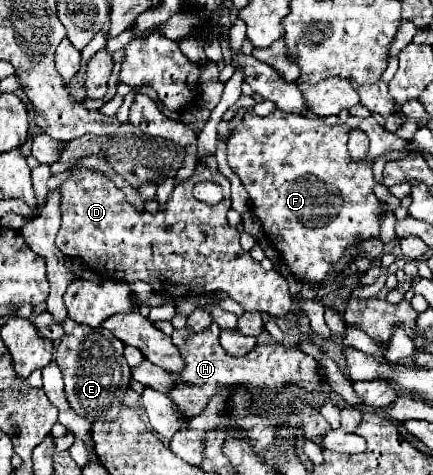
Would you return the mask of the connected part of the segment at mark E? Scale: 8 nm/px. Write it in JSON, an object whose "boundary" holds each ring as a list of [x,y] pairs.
{"boundary":[[[70,319],[64,321],[64,337],[56,347],[56,363],[62,371],[66,385],[66,399],[78,415],[84,415],[88,421],[98,417],[112,419],[122,407],[126,395],[126,385],[130,385],[130,367],[124,359],[124,345],[106,329],[90,329],[78,325]]]}

